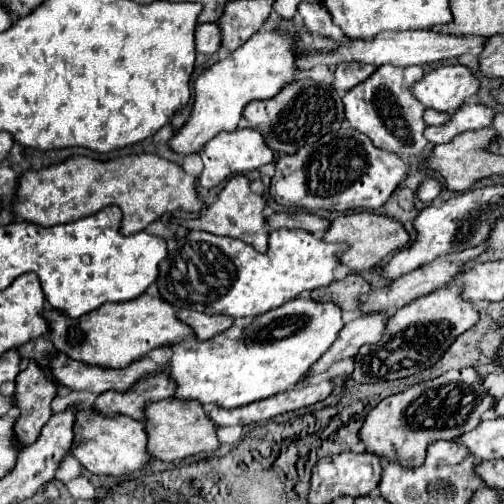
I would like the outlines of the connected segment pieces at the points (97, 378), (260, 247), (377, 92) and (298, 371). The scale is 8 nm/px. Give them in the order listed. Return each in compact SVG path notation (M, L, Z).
M65 354L55 356L51 360L51 368L53 376L71 390L91 390L95 394L103 394L107 390L127 392L135 380L153 372L165 372L163 364L157 364L149 358L141 358L127 368L101 368L95 364L77 362Z
M233 176L225 188L219 194L219 200L205 208L197 220L189 220L189 230L205 230L217 236L231 236L239 238L247 244L251 244L257 252L267 252L269 248L269 230L267 230L267 218L263 214L267 202L261 194L255 194L251 190L251 180L247 176Z
M383 64L379 66L369 80L357 84L343 96L345 104L345 118L347 122L363 132L365 136L371 138L375 148L399 154L403 158L409 156L421 156L427 140L423 136L423 130L427 128L423 120L425 106L411 94L413 84L425 76L425 70L421 66L393 66L393 64Z
M295 298L283 304L281 308L275 308L273 312L253 318L249 326L231 326L229 330L211 340L195 342L195 338L187 338L175 342L171 346L173 358L169 362L169 376L177 382L175 398L199 400L201 404L217 402L223 408L237 408L281 394L299 384L307 376L311 366L333 346L341 328L343 328L343 310L337 304L317 302L311 298Z

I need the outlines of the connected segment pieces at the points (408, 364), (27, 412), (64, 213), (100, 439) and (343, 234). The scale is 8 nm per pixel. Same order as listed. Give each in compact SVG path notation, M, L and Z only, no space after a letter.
M455 284L417 298L399 308L387 322L385 334L377 344L365 344L355 356L353 380L361 384L373 384L381 380L397 380L417 374L433 366L443 352L455 342L459 334L475 326L479 310L469 300L461 300L461 288Z
M29 360L27 368L17 376L15 400L21 414L15 422L15 434L23 446L29 446L41 434L45 422L49 422L53 410L51 402L57 396L57 384L45 376L35 360Z
M133 154L105 162L87 156L73 156L39 172L25 172L19 180L17 202L13 210L21 220L55 226L91 216L111 204L117 204L123 210L121 232L125 236L145 230L165 212L199 212L203 208L195 188L195 176L185 174L179 164L161 156Z
M77 406L77 422L75 422L75 440L71 452L77 460L91 472L91 474L105 474L105 476L123 476L145 470L153 456L147 450L147 432L143 422L137 422L129 416L115 416L105 418L97 416L87 406Z
M353 212L341 214L331 222L331 228L323 236L327 242L347 242L349 250L341 254L341 264L349 266L353 272L365 272L375 268L385 256L405 248L409 244L409 232L391 216L373 214L373 212Z

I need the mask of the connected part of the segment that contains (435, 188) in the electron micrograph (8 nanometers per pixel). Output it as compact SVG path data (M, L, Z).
M425 178L417 188L417 198L421 202L433 202L441 194L441 190L443 190L443 186L437 178Z

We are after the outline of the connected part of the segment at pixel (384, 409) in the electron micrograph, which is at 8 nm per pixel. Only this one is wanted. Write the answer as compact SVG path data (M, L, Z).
M473 368L451 370L429 382L381 400L367 416L359 436L369 454L387 462L417 468L425 462L425 452L433 440L455 440L479 424L479 416L493 406L493 398L483 390L481 378Z

